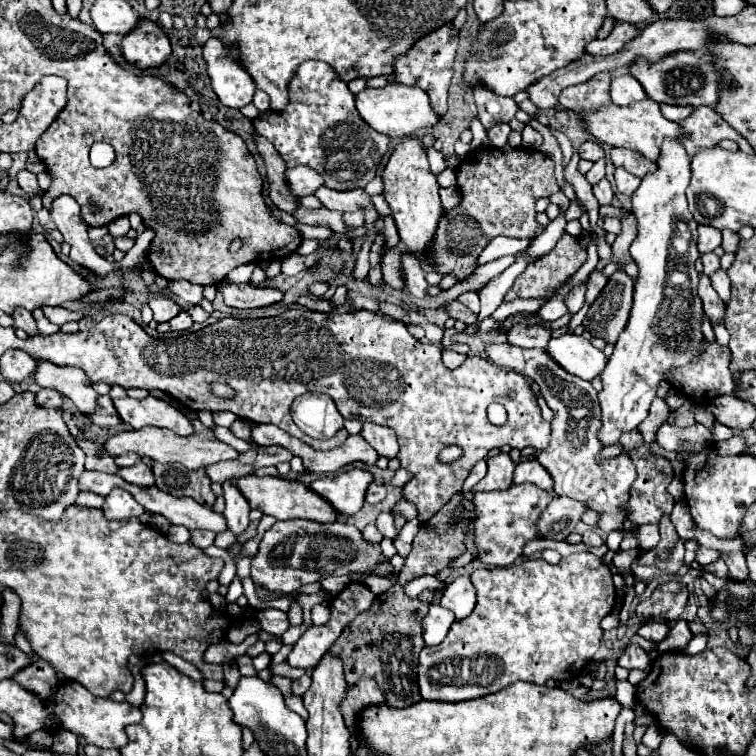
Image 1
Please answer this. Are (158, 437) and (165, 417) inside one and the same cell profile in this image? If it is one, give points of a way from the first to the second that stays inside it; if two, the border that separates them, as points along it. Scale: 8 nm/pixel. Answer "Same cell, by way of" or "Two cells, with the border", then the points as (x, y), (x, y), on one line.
Two cells, with the border (130, 429), (140, 430), (147, 426), (166, 428), (179, 436), (187, 437), (194, 434), (192, 422)

